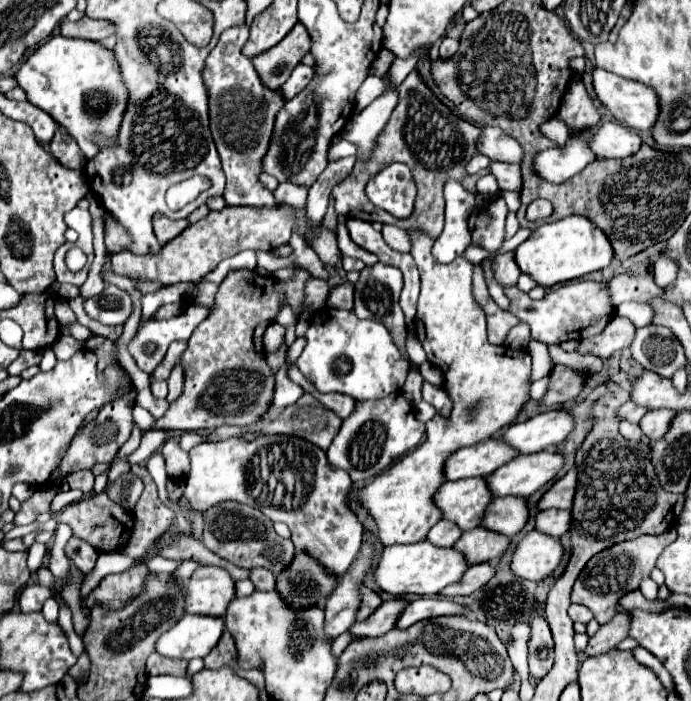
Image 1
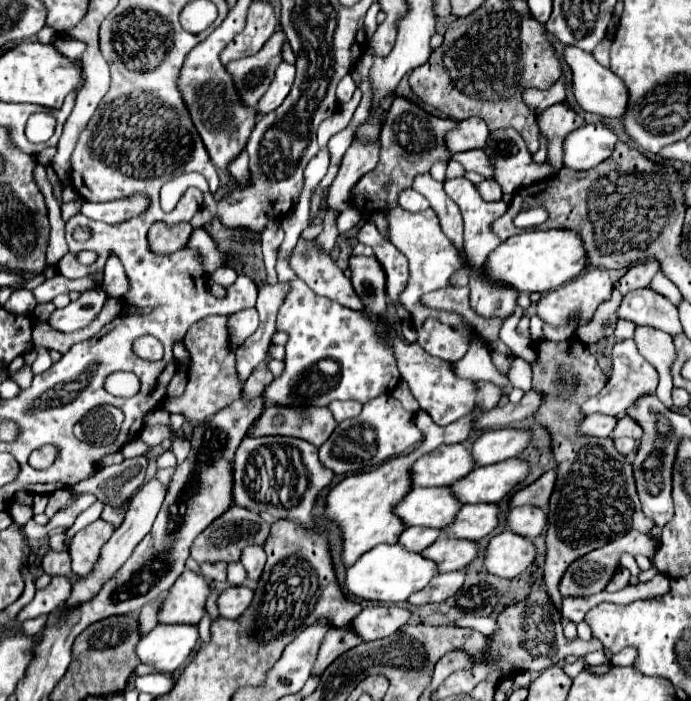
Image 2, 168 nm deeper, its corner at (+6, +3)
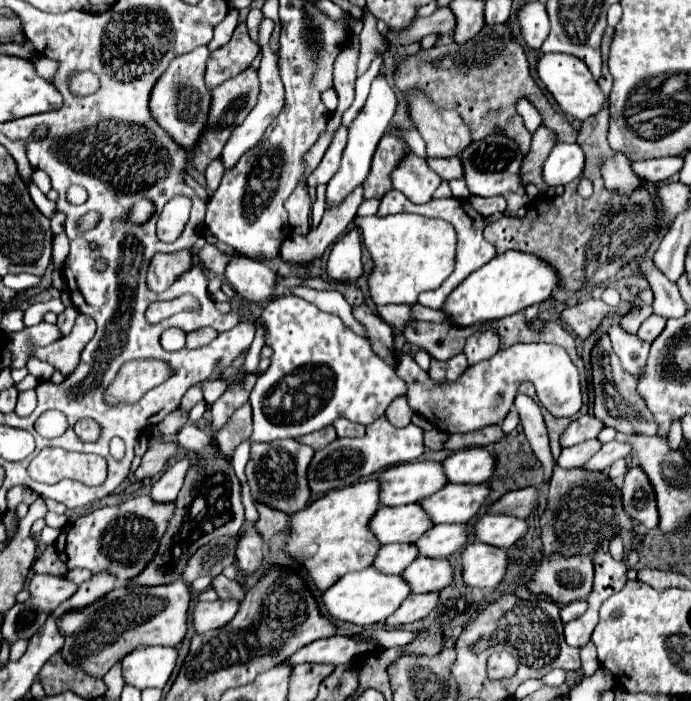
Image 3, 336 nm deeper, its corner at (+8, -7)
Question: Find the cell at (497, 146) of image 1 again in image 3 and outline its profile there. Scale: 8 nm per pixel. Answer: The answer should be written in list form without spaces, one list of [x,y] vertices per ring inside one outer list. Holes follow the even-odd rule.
[[[420,90],[410,92],[406,98],[412,108],[410,118],[418,126],[430,158],[460,156],[472,144],[470,128],[464,124],[460,114],[436,108]]]

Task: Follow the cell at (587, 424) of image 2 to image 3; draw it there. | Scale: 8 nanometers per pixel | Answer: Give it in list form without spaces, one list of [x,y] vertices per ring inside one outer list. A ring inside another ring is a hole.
[[[592,438],[592,440],[586,440],[586,442],[580,442],[576,446],[570,446],[570,448],[564,448],[560,458],[558,458],[558,464],[562,468],[578,468],[578,466],[584,466],[598,450],[600,450],[602,442],[598,438]]]

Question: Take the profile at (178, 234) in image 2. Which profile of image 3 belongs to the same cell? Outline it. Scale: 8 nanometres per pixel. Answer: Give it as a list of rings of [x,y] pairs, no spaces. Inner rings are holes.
[[[184,248],[178,252],[160,252],[154,254],[148,266],[148,286],[156,292],[162,292],[180,276],[180,272],[188,270],[188,264],[192,262],[192,248]]]

